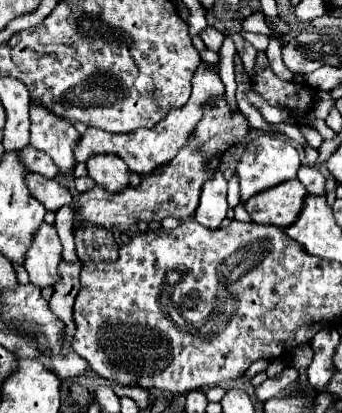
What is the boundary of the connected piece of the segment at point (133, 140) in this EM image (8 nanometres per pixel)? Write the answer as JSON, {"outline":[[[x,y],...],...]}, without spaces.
{"outline":[[[201,63],[197,67],[197,71],[195,71],[195,77],[193,77],[191,97],[189,97],[189,101],[183,107],[179,107],[175,111],[169,111],[167,117],[163,117],[153,129],[139,129],[139,131],[133,131],[131,135],[111,135],[107,131],[99,131],[95,127],[87,127],[87,131],[81,135],[79,143],[75,145],[75,161],[83,163],[91,155],[115,153],[127,163],[127,167],[131,171],[135,171],[139,175],[147,175],[149,171],[157,169],[159,165],[169,163],[177,155],[179,147],[183,147],[187,143],[187,139],[193,133],[195,125],[203,117],[203,105],[207,103],[207,99],[211,95],[223,95],[223,93],[225,93],[225,87],[223,87],[223,81],[219,79],[219,75],[215,71],[211,71],[207,63]]]}

